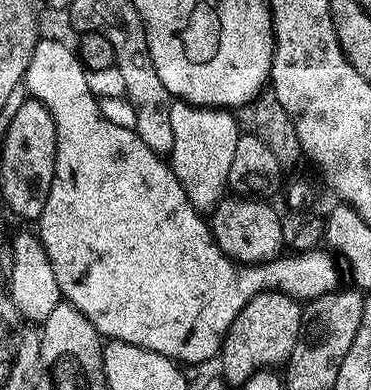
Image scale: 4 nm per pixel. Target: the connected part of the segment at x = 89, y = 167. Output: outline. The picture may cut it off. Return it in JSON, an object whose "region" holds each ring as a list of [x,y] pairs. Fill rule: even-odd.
{"region":[[[42,37],[38,41],[31,64],[25,73],[24,89],[29,89],[28,93],[39,99],[51,112],[55,120],[55,132],[57,133],[57,155],[55,156],[55,176],[51,180],[51,196],[47,196],[47,204],[43,207],[39,219],[39,233],[41,243],[47,252],[47,260],[51,260],[51,268],[55,268],[55,280],[59,280],[59,288],[64,301],[69,302],[106,339],[115,342],[126,342],[135,344],[139,348],[147,348],[151,352],[159,352],[159,356],[167,356],[171,361],[184,364],[186,367],[193,366],[196,362],[209,362],[218,357],[221,352],[221,341],[225,338],[227,328],[239,316],[239,312],[245,307],[245,299],[263,292],[264,290],[281,290],[285,294],[290,294],[292,298],[298,300],[312,300],[323,296],[329,290],[338,289],[337,266],[338,263],[332,257],[324,258],[321,252],[308,254],[298,254],[285,258],[278,257],[272,262],[262,262],[260,264],[241,264],[228,258],[219,248],[219,244],[213,238],[213,232],[208,221],[203,219],[202,211],[197,210],[187,200],[187,192],[183,192],[183,184],[175,176],[172,165],[162,155],[157,154],[138,136],[136,129],[120,126],[117,122],[112,122],[107,115],[101,111],[101,106],[97,103],[97,98],[93,95],[93,90],[89,87],[90,75],[77,57],[77,51],[72,45],[68,46],[65,42],[56,42],[53,38]]]}

